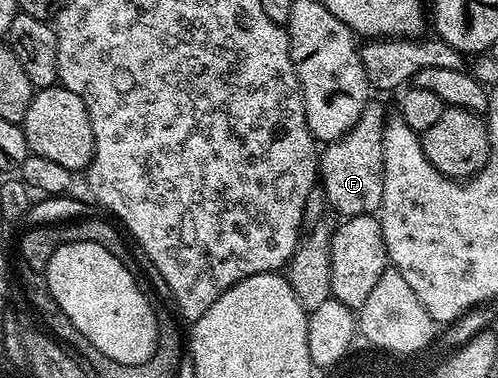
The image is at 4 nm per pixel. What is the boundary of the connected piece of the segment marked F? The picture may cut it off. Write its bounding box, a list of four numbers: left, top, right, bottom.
[319,110,383,219]

